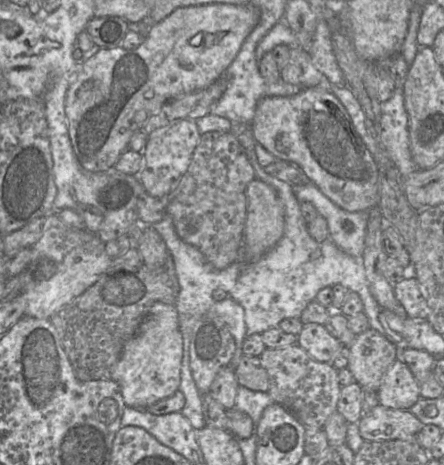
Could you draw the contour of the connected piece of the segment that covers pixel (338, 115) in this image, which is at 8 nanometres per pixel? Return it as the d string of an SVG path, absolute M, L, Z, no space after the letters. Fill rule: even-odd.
M321 89L259 100L251 122L255 141L277 160L293 163L334 204L348 212L366 212L379 204L379 173L374 157L355 131L340 100Z

